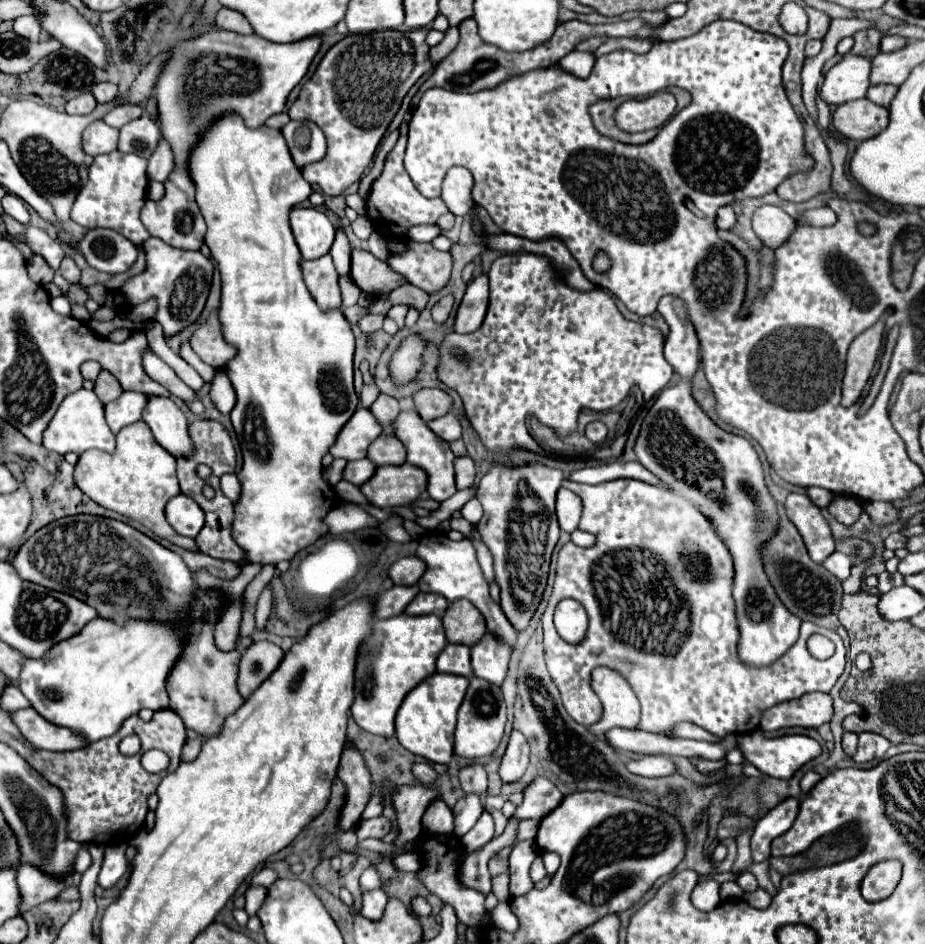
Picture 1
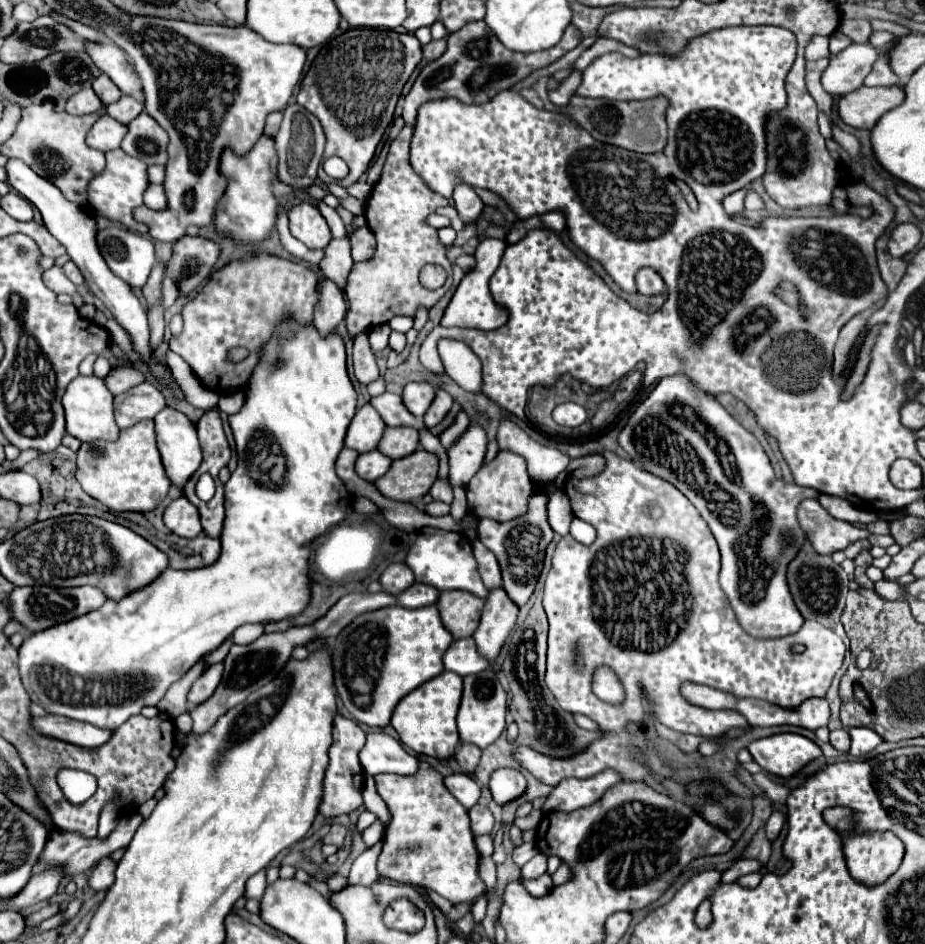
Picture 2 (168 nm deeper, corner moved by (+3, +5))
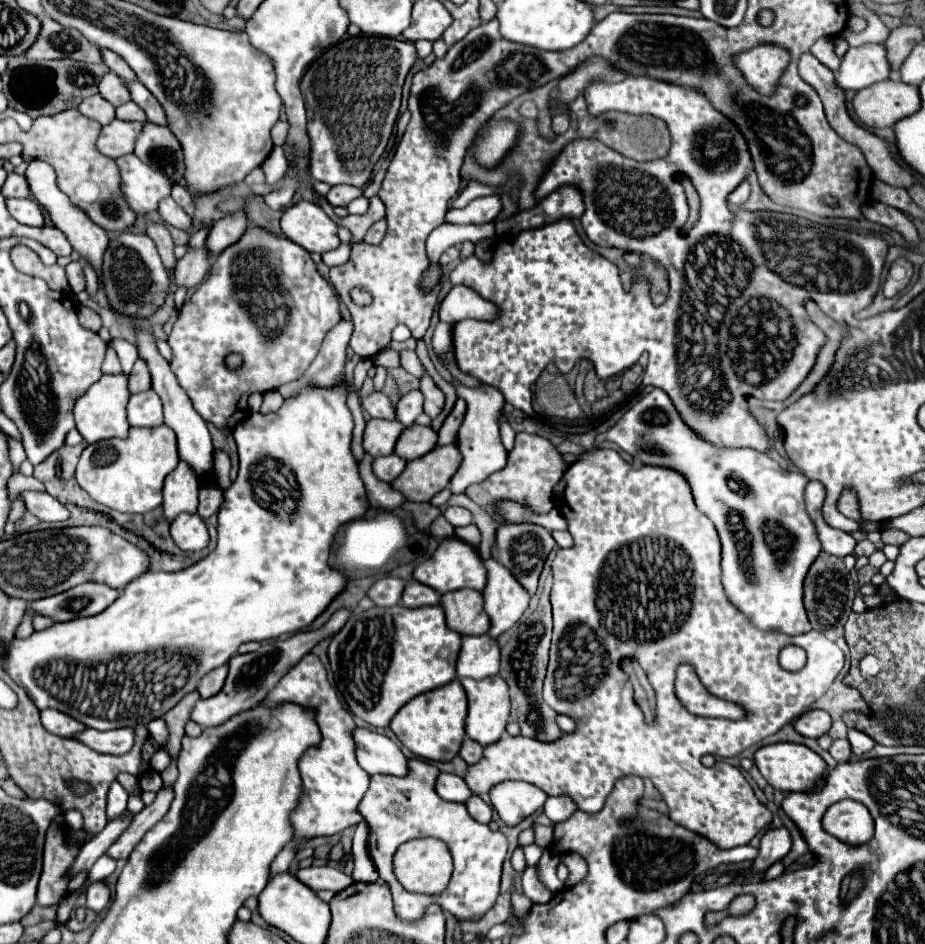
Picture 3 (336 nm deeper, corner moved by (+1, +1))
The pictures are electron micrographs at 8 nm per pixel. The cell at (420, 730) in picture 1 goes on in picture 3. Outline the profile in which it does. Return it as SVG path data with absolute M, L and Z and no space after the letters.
M458 679L422 693L410 699L390 721L390 729L400 739L400 743L414 755L430 761L452 761L464 741L464 719L466 719L466 691Z

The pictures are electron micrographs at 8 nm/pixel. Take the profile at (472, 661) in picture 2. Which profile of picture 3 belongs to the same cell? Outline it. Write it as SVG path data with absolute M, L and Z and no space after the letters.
M488 635L462 637L462 649L456 661L456 677L464 679L486 679L498 673L500 649Z

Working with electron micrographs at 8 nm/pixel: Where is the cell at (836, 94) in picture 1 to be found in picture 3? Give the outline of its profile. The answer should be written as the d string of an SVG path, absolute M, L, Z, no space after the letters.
M884 45L850 47L842 57L842 65L834 71L836 85L844 91L860 91L890 75Z

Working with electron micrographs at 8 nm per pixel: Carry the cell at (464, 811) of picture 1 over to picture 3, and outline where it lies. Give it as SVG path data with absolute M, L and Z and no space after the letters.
M440 773L440 785L436 781L436 793L446 799L446 801L454 801L454 803L466 803L466 799L472 797L472 791L466 787L466 781L458 775L452 773Z

